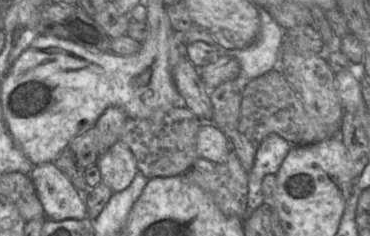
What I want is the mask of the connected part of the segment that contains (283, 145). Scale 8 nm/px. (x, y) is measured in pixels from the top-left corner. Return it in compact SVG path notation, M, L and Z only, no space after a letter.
M270 133L263 139L257 150L253 168L248 173L248 214L265 202L262 192L263 179L267 174L278 173L293 146L275 133Z

